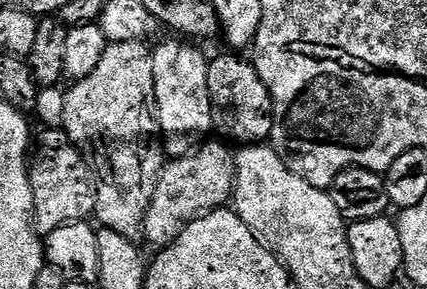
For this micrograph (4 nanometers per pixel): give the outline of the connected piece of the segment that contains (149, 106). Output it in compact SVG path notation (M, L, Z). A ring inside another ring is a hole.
M146 41L136 42L112 42L107 47L104 56L101 57L101 62L97 68L90 72L89 76L84 79L76 81L71 86L72 90L68 92L63 98L63 122L61 128L69 136L71 143L83 153L87 160L88 166L91 167L94 177L97 179L95 184L95 212L94 217L99 218L98 225L105 230L112 230L113 232L121 232L121 236L132 240L139 240L143 238L143 221L147 215L147 210L151 206L153 200L153 192L157 192L157 180L161 176L165 165L165 151L161 141L159 132L159 119L155 116L155 85L153 84L153 56L151 55L152 47L146 46Z

